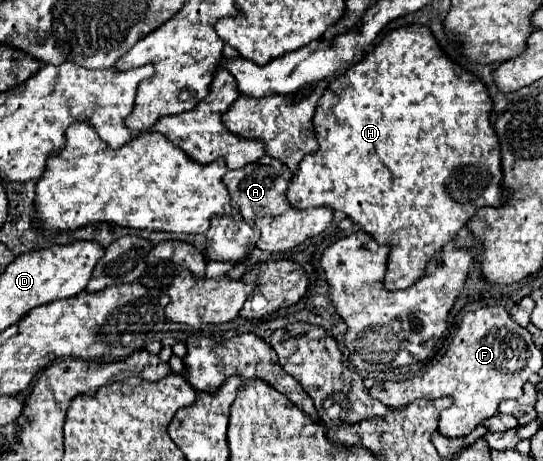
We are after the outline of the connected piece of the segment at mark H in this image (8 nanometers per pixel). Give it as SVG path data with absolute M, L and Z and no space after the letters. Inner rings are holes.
M414 24L414 26L392 30L358 64L352 64L344 74L336 76L328 84L326 92L320 96L320 102L316 106L316 114L312 118L316 140L318 140L320 148L318 148L318 152L314 152L312 156L306 156L300 162L300 168L292 176L290 186L286 190L288 204L294 206L296 210L306 210L306 208L314 208L314 206L316 208L318 206L328 206L332 210L344 212L354 224L358 224L362 228L362 232L366 230L366 234L370 234L378 244L390 246L390 256L388 256L388 266L386 266L386 276L384 276L384 288L388 288L388 290L408 288L410 284L414 284L422 276L428 260L436 252L440 252L456 236L456 232L460 228L466 226L466 222L476 214L478 208L500 206L504 202L506 194L502 190L500 144L498 144L496 132L490 124L490 112L492 112L492 100L486 92L486 86L474 74L466 72L456 62L452 62L438 48L430 28Z

